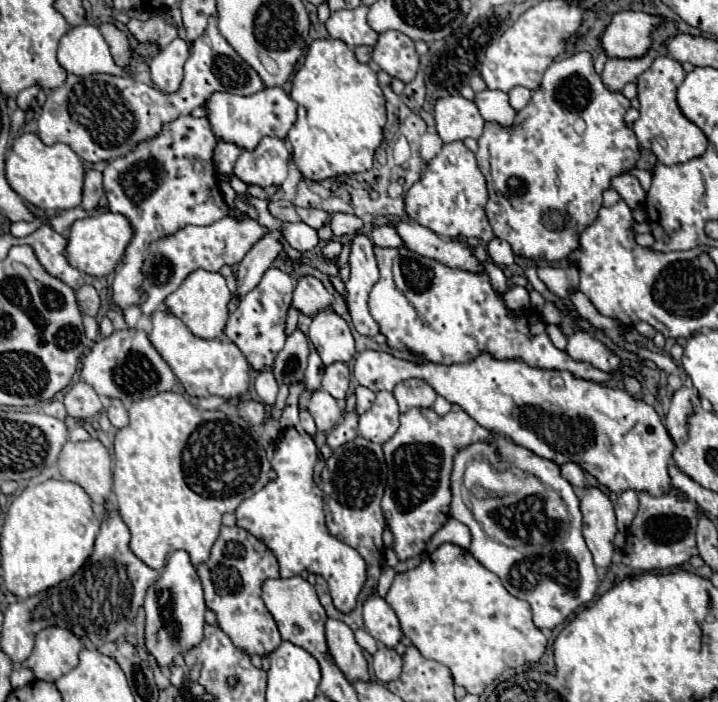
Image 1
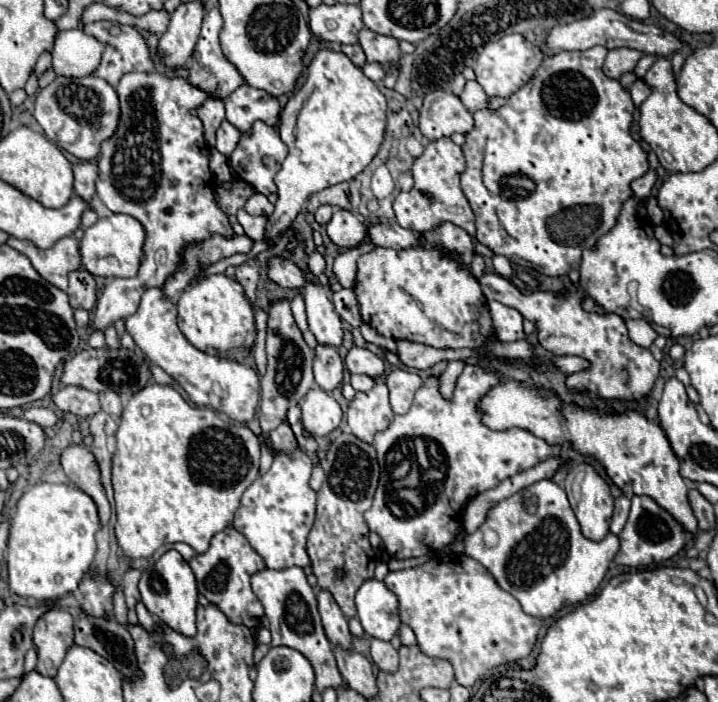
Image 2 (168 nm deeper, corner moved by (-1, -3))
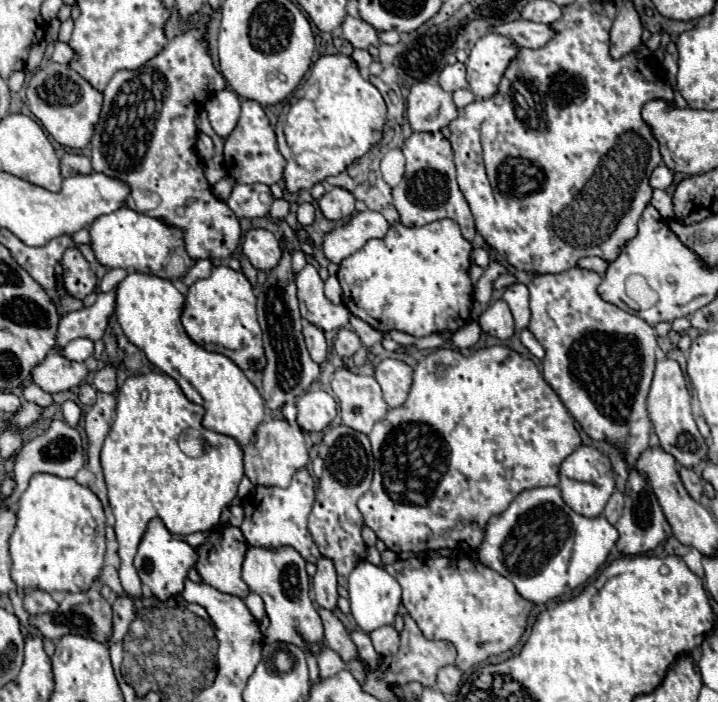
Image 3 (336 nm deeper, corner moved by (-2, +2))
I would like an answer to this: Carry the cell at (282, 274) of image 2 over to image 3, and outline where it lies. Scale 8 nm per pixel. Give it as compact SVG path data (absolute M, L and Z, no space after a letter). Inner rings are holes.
M252 228L246 232L242 242L244 256L252 262L254 268L274 268L276 260L280 260L280 246L272 232L264 228Z

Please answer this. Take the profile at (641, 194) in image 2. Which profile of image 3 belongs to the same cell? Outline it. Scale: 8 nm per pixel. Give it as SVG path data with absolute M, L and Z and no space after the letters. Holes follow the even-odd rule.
M660 164L654 172L652 172L652 178L650 178L650 184L652 188L660 188L660 190L666 190L674 180L674 174L670 168L666 168L664 164Z

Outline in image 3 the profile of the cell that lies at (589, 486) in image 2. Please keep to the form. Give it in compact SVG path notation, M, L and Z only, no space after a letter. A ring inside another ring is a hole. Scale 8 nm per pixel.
M580 446L576 448L562 464L558 472L558 488L562 490L562 500L582 516L600 516L608 498L614 492L614 472L610 466L610 460L596 450L594 446Z

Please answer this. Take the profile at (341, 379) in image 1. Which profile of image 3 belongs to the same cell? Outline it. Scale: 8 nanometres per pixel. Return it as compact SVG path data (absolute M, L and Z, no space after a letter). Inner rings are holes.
M304 322L304 328L302 328L302 334L304 334L304 340L306 340L306 348L312 356L312 360L316 360L318 364L326 360L328 356L328 346L326 346L326 338L324 338L324 332L310 324L310 322Z

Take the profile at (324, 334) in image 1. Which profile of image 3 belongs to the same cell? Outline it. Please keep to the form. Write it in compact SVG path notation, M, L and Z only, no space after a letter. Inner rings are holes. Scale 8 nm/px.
M306 264L296 274L296 286L298 286L298 302L300 302L300 314L308 322L316 324L322 330L338 330L348 324L350 312L342 304L332 304L324 296L324 282L318 276L318 270L312 264Z

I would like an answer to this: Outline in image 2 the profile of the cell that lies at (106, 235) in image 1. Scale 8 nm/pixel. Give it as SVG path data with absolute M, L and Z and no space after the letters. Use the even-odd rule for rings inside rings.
M111 215L99 219L95 225L87 227L79 243L83 269L99 277L135 277L139 263L143 259L145 229L131 215Z

